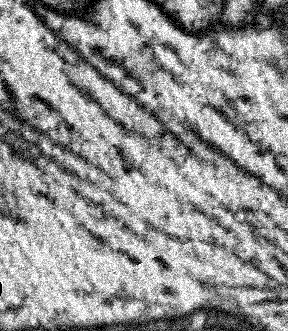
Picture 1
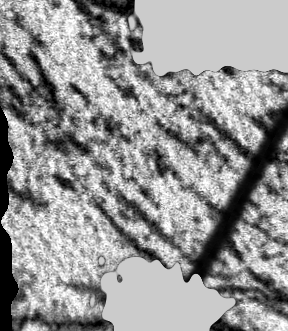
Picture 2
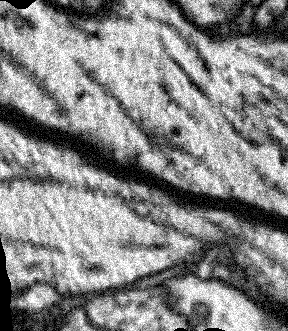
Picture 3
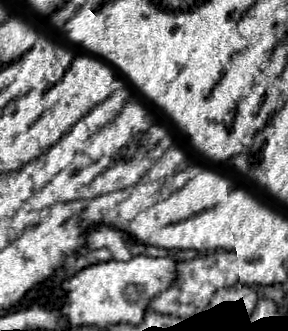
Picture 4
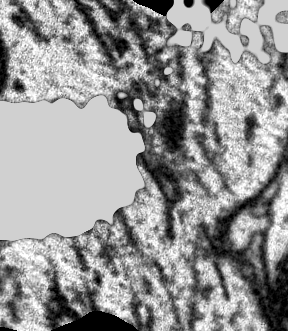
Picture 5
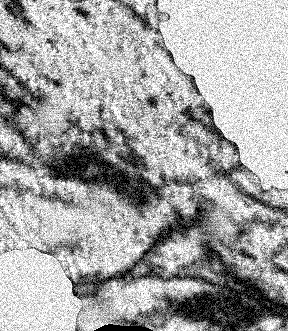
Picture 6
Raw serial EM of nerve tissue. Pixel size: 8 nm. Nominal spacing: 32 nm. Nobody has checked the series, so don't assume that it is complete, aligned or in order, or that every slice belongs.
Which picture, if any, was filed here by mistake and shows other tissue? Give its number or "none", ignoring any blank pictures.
none

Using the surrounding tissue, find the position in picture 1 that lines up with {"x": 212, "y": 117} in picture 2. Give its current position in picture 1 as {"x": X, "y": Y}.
{"x": 173, "y": 112}

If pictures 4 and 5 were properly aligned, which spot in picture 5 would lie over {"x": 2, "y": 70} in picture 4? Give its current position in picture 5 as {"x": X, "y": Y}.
{"x": 58, "y": 290}

